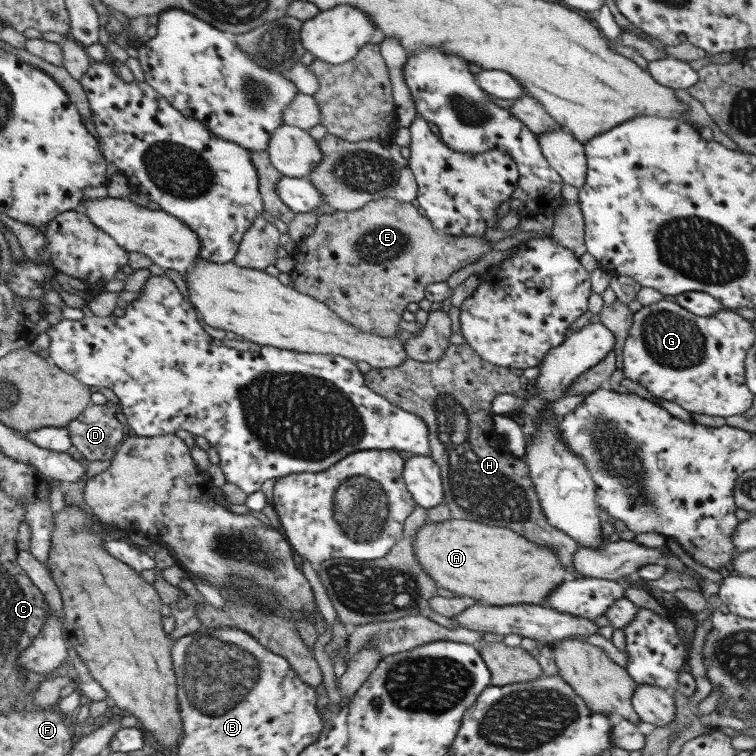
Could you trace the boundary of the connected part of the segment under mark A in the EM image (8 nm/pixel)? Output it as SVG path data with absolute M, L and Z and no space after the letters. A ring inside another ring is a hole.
M454 518L439 523L428 521L415 532L413 542L415 557L428 576L432 576L442 588L456 592L461 597L467 596L479 600L481 604L492 606L542 605L555 587L569 579L570 574L553 549L530 544L526 538L518 536L508 528Z

